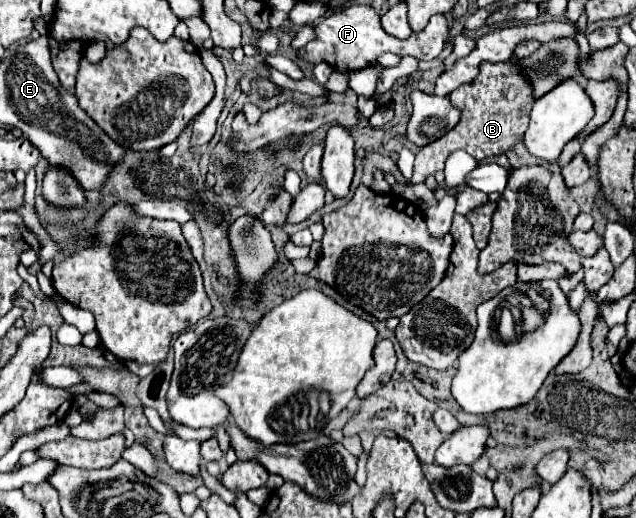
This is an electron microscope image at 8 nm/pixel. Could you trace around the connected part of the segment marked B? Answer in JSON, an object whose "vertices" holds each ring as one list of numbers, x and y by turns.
{"vertices":[[509,58,505,62,483,62,479,66,479,76,459,86,449,94,451,104,461,110,461,118,453,130,449,130,443,138,423,146,415,158,415,172,413,182,423,182,429,174,435,174,443,170,443,164,449,156,449,152,465,150,475,160,483,160,491,154,503,154,511,150,517,142,523,142,523,134,529,126,529,110,535,102,533,86,529,78,523,74,525,70,517,62,517,58]]}

